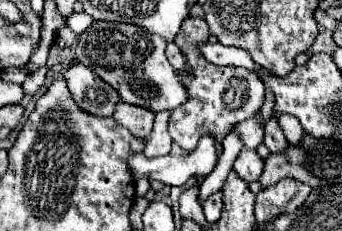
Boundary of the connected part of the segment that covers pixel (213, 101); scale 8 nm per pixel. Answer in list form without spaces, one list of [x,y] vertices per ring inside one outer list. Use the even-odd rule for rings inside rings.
[[[187,16],[187,20],[179,30],[179,36],[175,38],[175,44],[181,48],[187,66],[191,68],[191,74],[177,72],[183,86],[187,86],[189,98],[187,102],[183,102],[183,106],[171,110],[171,120],[169,120],[169,134],[173,142],[177,142],[183,150],[193,150],[197,146],[197,140],[205,134],[223,138],[231,130],[231,126],[253,116],[265,100],[265,86],[257,76],[257,72],[245,68],[231,68],[231,66],[223,68],[207,62],[199,54],[199,44],[203,42],[209,42],[209,28],[205,20]]]

